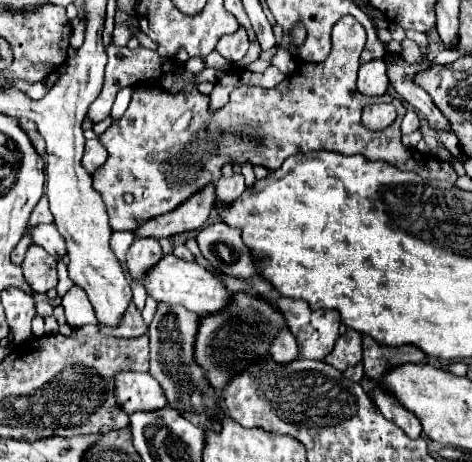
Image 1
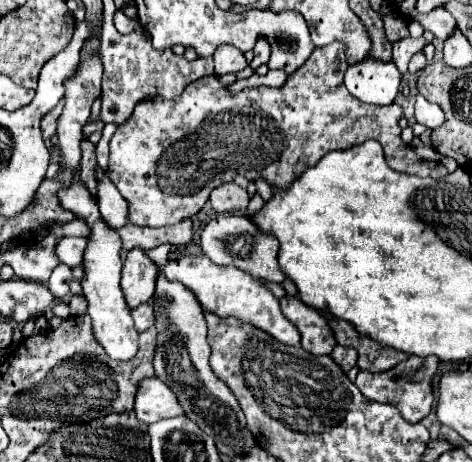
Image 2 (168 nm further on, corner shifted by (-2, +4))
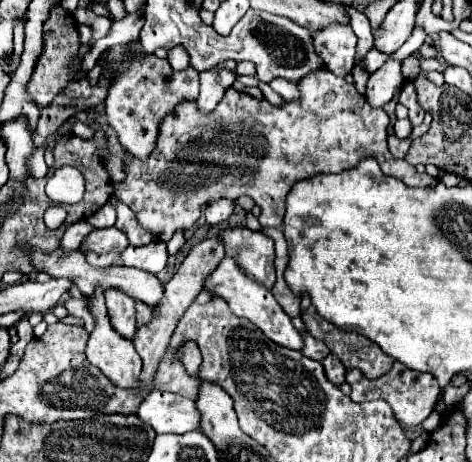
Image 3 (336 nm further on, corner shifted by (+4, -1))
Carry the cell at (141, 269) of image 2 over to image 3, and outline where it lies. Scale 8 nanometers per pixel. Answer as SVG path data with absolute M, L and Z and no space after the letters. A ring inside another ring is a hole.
M108 289L106 291L106 307L110 313L110 321L112 327L122 335L132 339L134 331L136 331L136 309L134 309L136 301L122 293L120 289Z

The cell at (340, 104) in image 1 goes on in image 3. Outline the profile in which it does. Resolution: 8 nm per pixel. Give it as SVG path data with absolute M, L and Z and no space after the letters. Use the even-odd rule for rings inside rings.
M326 65L322 69L316 69L316 73L310 73L310 77L304 77L298 83L298 91L298 101L272 105L266 99L258 101L256 97L230 87L226 89L222 101L216 105L214 113L204 115L198 113L196 101L182 101L182 105L178 105L174 113L168 113L162 119L154 153L150 153L146 161L138 161L138 157L126 153L126 179L114 183L114 193L134 211L138 223L148 233L152 233L154 239L168 243L176 231L186 231L198 221L204 205L220 197L238 199L240 195L248 195L262 209L260 225L280 227L286 211L284 199L296 181L312 177L316 173L340 173L344 169L356 167L360 157L366 153L378 159L384 175L402 179L410 187L434 187L438 183L436 177L418 173L416 167L412 167L406 159L392 157L386 143L386 129L390 125L390 117L386 115L386 111L370 109L356 87L330 73Z

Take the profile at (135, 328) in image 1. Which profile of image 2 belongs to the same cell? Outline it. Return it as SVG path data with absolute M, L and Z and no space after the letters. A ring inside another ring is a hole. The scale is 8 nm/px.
M140 304L140 308L134 308L132 310L132 318L134 318L134 324L136 324L138 332L144 332L144 330L152 328L154 320L156 320L154 310L152 310L150 304Z

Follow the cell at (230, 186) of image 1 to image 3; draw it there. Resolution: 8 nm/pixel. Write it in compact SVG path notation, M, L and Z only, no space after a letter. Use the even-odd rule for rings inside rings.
M218 199L218 201L212 201L212 203L206 207L204 217L206 217L208 223L216 225L216 223L226 221L232 213L234 213L234 201L230 201L230 199Z

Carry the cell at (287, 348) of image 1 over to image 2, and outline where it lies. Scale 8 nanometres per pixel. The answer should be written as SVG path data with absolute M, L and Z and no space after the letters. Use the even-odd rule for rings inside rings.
M182 256L178 260L170 260L163 270L168 280L178 280L186 288L190 288L196 298L200 300L202 308L214 312L218 316L236 316L240 320L248 320L256 328L268 332L282 344L300 346L300 332L298 328L282 314L278 298L256 278L236 266L218 266L206 256Z

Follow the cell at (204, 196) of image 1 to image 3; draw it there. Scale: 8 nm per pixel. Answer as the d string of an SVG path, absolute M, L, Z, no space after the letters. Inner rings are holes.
M108 227L108 229L94 229L82 243L82 251L90 249L96 253L122 253L128 247L128 237L116 229L116 227Z

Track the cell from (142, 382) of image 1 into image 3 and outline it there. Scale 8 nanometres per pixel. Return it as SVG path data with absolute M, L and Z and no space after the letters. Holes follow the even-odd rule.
M154 389L136 413L156 433L186 433L198 429L200 413L188 397Z

